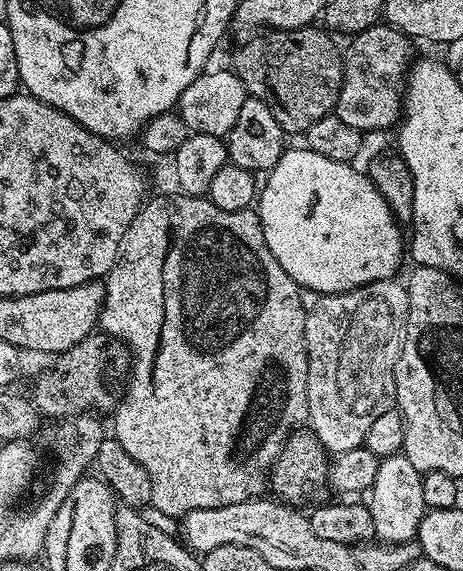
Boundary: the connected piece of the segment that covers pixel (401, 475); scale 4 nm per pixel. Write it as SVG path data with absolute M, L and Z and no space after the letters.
M404 454L390 455L379 462L376 481L368 492L368 506L372 513L375 536L381 542L403 543L417 536L420 521L428 510L424 501L422 477L423 472L418 471Z

